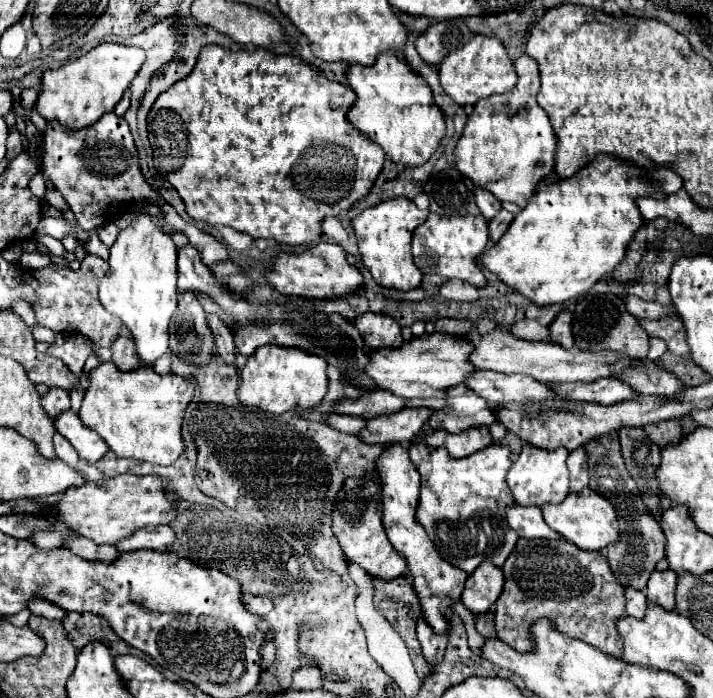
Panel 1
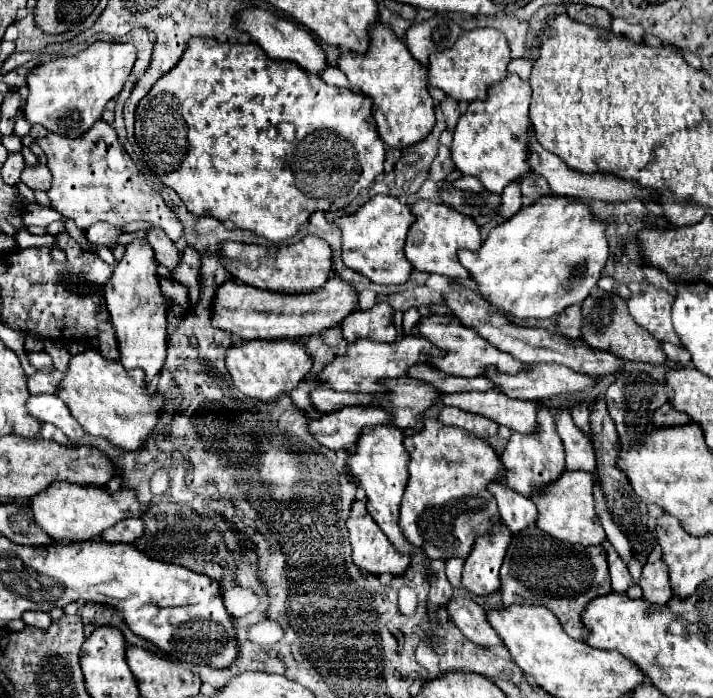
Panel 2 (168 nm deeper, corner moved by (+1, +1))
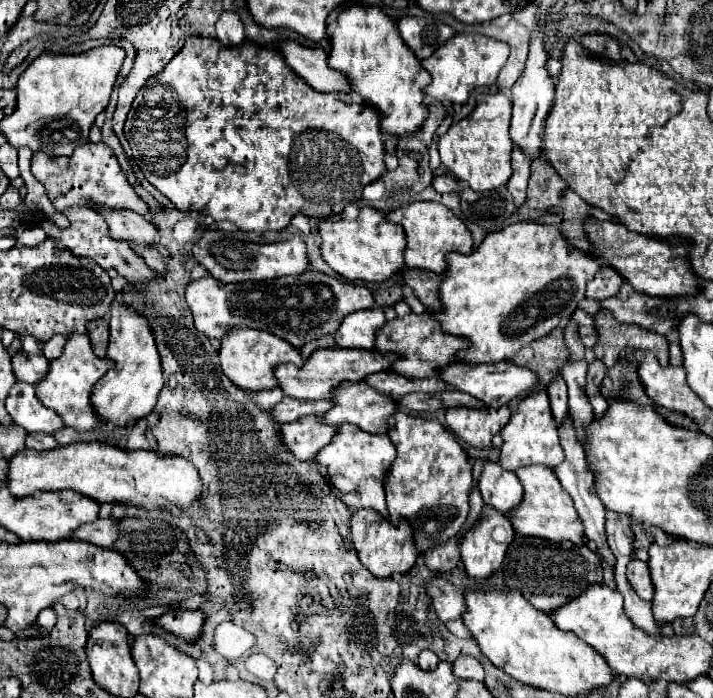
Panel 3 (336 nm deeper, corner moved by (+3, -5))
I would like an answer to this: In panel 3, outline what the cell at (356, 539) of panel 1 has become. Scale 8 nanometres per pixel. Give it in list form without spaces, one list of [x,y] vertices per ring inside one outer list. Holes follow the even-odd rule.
[[[357,510],[351,516],[351,534],[353,544],[359,554],[361,564],[375,576],[375,578],[389,578],[393,574],[407,574],[417,560],[417,550],[413,544],[413,532],[407,520],[401,520],[401,524],[395,528],[389,524],[389,520],[373,510]]]

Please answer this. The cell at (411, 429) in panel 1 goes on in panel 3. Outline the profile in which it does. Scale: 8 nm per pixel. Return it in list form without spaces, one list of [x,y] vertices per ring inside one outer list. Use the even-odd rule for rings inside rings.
[[[305,416],[303,420],[281,424],[283,442],[299,460],[313,460],[333,440],[335,432],[337,428],[323,424],[321,416]]]

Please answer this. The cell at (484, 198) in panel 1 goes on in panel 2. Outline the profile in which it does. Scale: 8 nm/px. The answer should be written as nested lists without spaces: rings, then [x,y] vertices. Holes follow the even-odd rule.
[[[461,176],[461,178],[457,178],[453,182],[453,186],[457,190],[473,190],[473,192],[481,192],[483,190],[483,184],[477,178],[473,178],[473,176]]]

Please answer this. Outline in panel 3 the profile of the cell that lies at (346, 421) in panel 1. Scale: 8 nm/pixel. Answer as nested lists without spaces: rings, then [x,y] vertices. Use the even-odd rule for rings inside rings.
[[[273,388],[273,390],[259,392],[259,394],[249,392],[249,396],[251,396],[251,400],[253,400],[259,408],[273,408],[275,404],[279,404],[279,402],[281,402],[283,392],[281,392],[281,388]]]

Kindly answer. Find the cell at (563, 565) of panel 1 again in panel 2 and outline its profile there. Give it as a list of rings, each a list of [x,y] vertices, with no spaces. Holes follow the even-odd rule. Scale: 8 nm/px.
[[[529,526],[517,532],[509,544],[501,566],[501,592],[503,606],[511,604],[537,604],[547,606],[563,630],[575,638],[583,640],[587,630],[581,626],[581,610],[595,596],[609,594],[609,574],[607,574],[607,554],[603,546],[581,546],[555,540],[553,536],[541,532],[537,526]]]

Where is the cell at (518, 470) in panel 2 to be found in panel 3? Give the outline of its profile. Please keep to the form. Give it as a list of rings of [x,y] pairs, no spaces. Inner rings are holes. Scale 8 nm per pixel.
[[[539,390],[531,396],[525,396],[519,404],[517,404],[517,412],[511,416],[511,420],[505,424],[505,428],[501,430],[503,436],[503,448],[501,448],[501,460],[499,464],[505,470],[515,472],[517,468],[521,468],[521,462],[539,462],[547,468],[557,468],[557,464],[561,464],[563,456],[563,448],[559,444],[559,436],[557,436],[557,426],[549,408],[549,398],[545,390]]]

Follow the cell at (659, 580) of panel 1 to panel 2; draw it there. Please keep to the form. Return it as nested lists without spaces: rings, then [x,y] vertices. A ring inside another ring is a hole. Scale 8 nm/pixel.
[[[661,560],[647,562],[643,566],[639,584],[643,588],[643,600],[653,602],[657,606],[665,606],[673,596],[671,586],[667,586],[667,566],[663,566]]]

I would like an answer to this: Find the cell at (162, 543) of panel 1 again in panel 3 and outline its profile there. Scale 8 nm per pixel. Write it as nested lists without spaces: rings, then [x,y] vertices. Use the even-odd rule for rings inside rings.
[[[98,519],[93,524],[85,524],[73,532],[73,538],[87,543],[111,548],[119,536],[119,522],[111,519]]]

